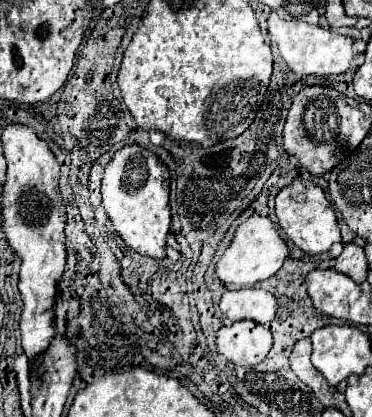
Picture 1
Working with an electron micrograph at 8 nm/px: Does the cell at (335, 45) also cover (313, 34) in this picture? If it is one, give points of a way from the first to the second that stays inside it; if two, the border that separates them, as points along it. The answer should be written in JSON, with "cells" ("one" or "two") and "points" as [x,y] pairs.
{"cells":"one","points":[[321,48]]}

